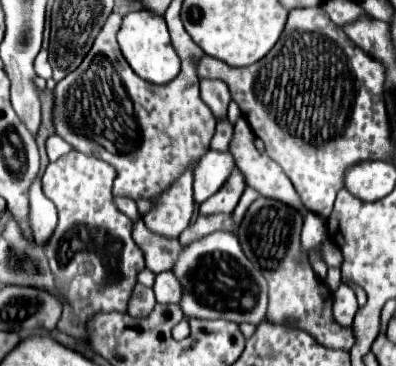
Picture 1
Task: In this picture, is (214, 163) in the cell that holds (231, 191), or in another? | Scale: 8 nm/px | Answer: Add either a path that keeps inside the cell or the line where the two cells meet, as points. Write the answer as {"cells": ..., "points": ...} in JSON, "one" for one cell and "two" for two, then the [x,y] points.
{"cells":"two","points":[[200,204],[203,204],[214,194],[218,193],[218,190],[222,188],[235,167]]}

